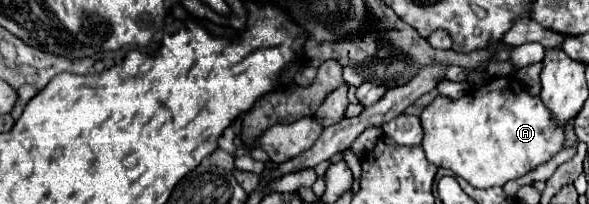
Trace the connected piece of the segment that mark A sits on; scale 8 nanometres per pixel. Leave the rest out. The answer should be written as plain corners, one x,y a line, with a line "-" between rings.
489,82
479,90
471,90
459,100
437,96
421,114
425,128
423,150
435,166
449,168
475,188
503,186
519,178
539,164
551,160
565,142
565,130
555,126
545,104
521,90
501,88

